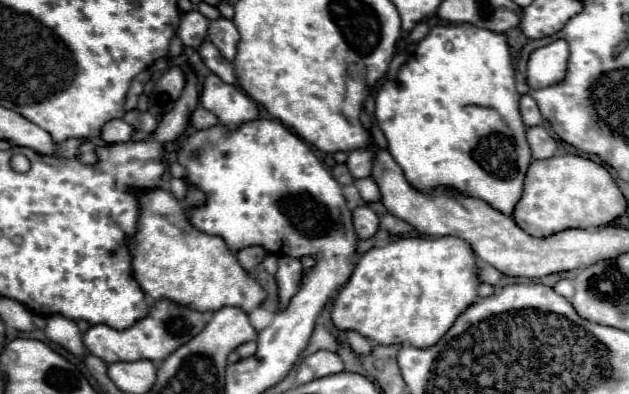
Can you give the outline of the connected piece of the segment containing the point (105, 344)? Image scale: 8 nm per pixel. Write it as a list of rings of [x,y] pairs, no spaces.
[[[170,299],[156,301],[148,315],[138,319],[132,327],[124,331],[116,331],[108,325],[92,325],[84,333],[84,345],[86,349],[100,357],[104,363],[116,363],[116,361],[138,361],[138,359],[150,359],[154,363],[164,361],[168,355],[172,355],[178,347],[186,345],[190,339],[194,339],[202,329],[206,327],[206,315],[190,309],[186,305],[180,305]]]

